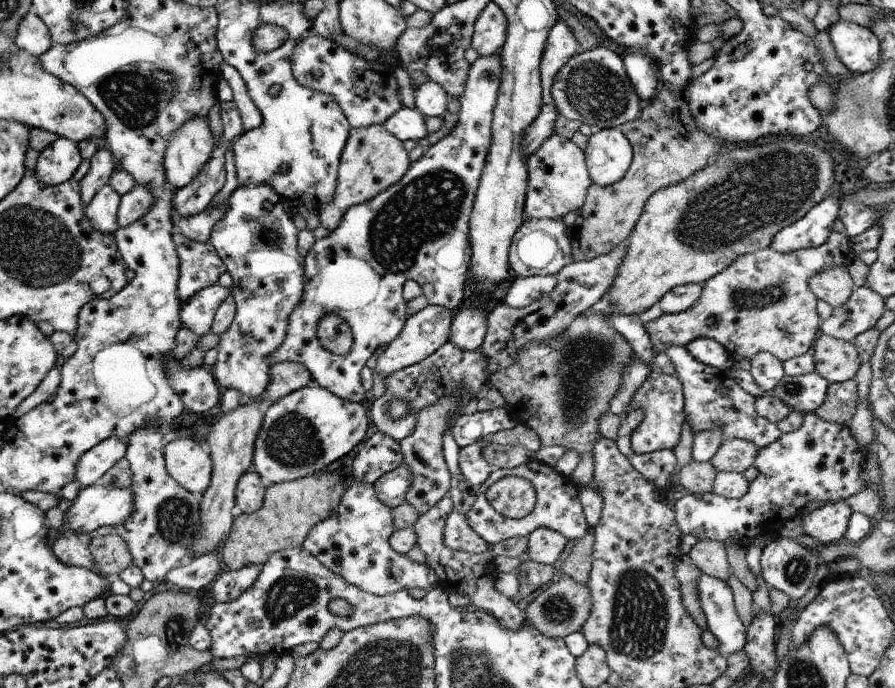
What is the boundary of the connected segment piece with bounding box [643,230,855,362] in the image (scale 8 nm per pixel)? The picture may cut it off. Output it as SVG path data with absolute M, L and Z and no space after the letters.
M833 230L828 240L819 247L786 254L765 248L739 256L732 264L722 269L722 272L702 284L700 298L688 310L683 313L664 313L658 318L643 322L644 330L655 350L656 360L660 361L670 347L686 347L690 341L700 337L717 340L735 359L752 359L759 352L766 351L784 362L807 353L819 336L822 322L817 311L819 298L810 290L809 278L828 267L851 265L855 252L849 240L844 233Z

